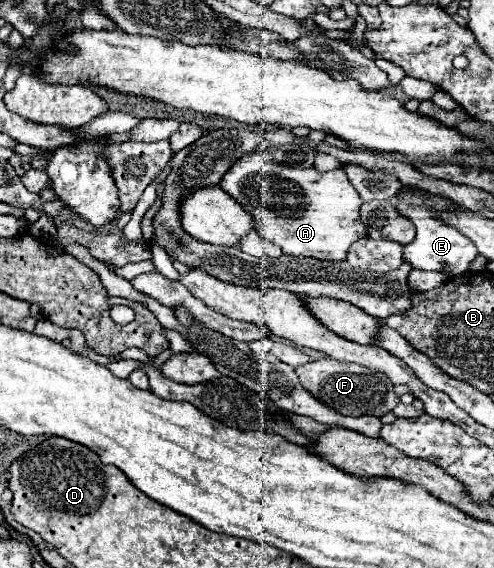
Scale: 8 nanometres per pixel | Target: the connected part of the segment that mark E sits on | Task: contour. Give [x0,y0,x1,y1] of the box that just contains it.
[395,200,477,276]

